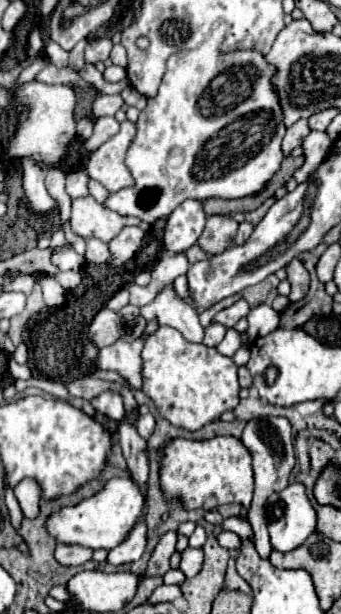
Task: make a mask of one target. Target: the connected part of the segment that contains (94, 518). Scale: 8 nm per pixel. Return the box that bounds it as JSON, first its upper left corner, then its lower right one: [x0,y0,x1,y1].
[46,477,144,551]

